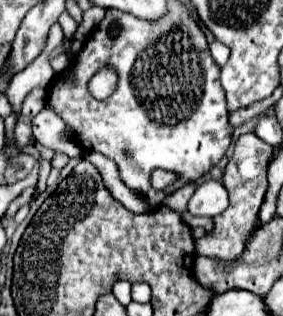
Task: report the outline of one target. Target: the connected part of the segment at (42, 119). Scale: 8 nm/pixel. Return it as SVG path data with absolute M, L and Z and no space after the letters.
M45 103L45 107L33 119L35 139L43 147L49 147L53 151L63 151L69 157L81 155L81 147L77 143L63 141L63 131L65 131L63 119L59 115L55 115L55 111L53 111L53 107L49 107L49 103Z

